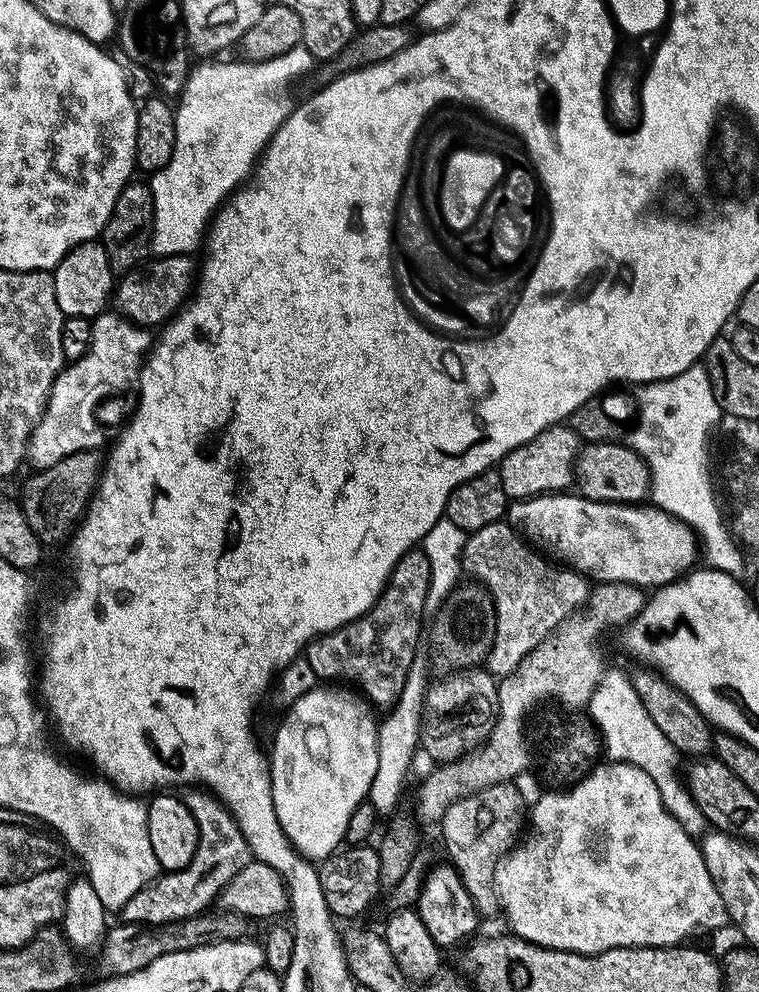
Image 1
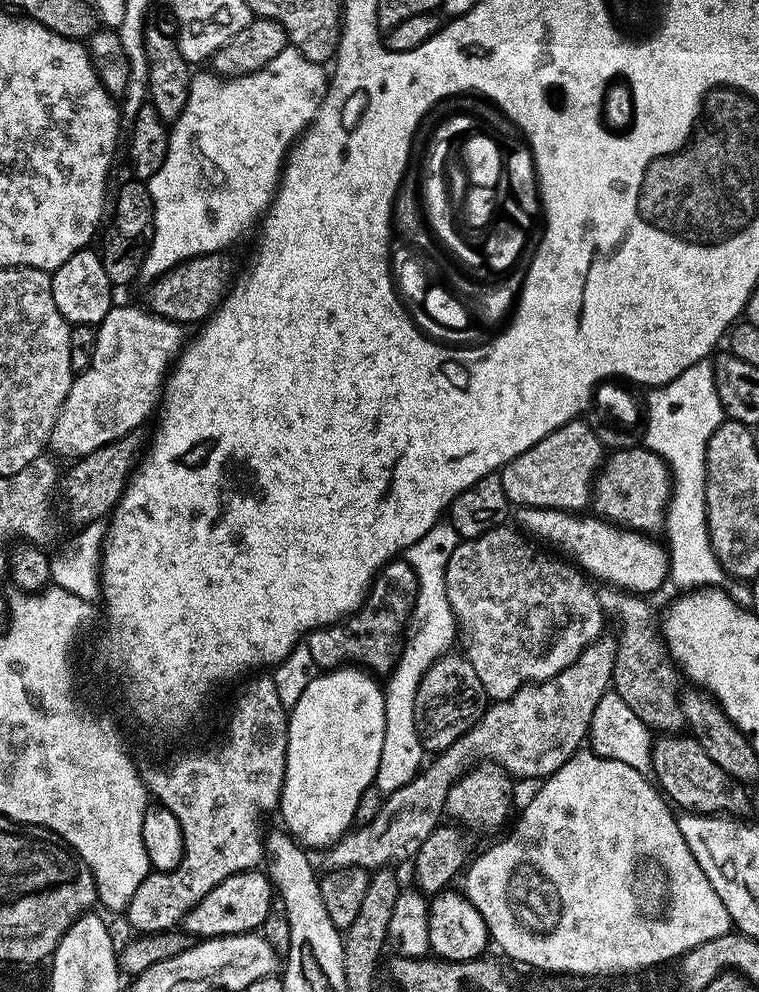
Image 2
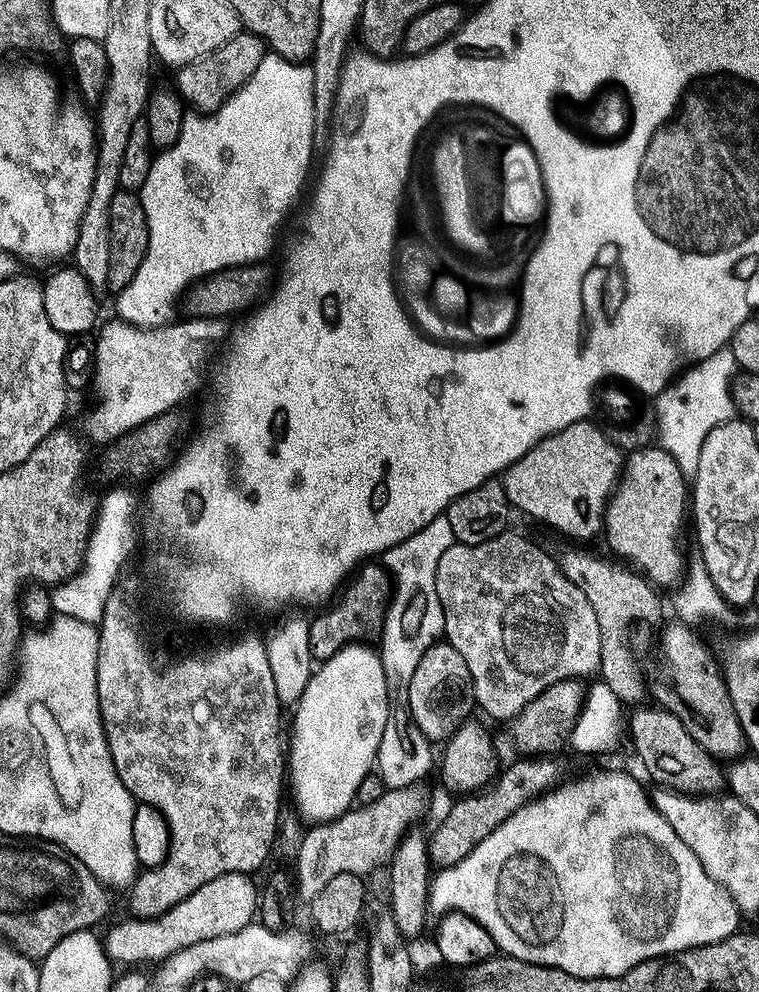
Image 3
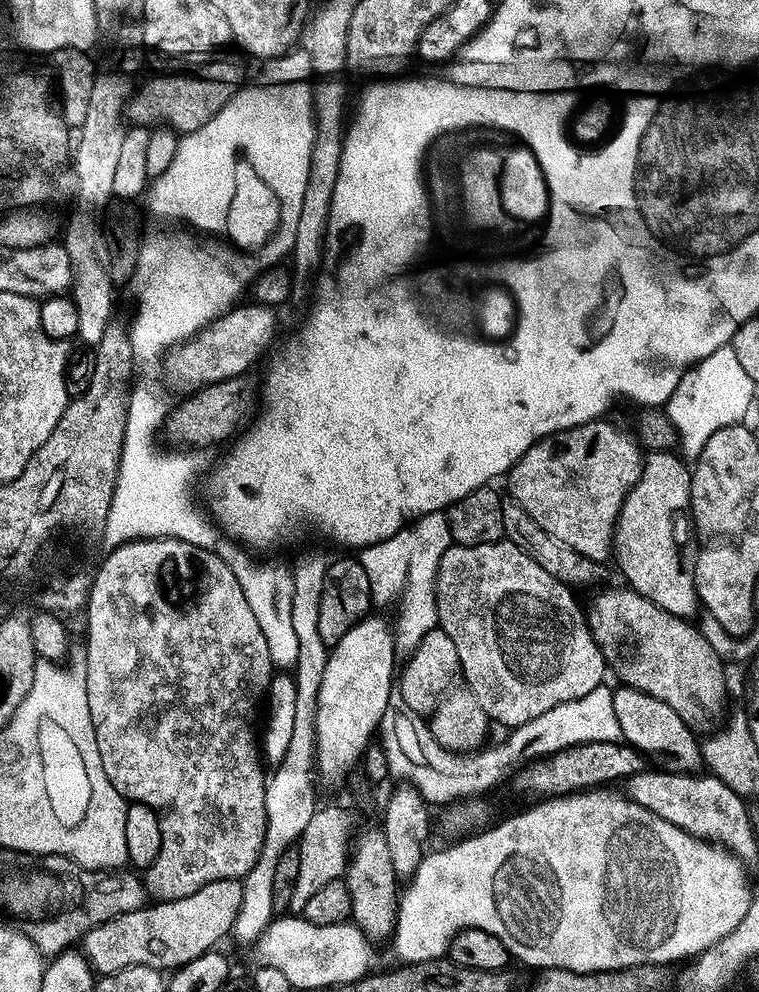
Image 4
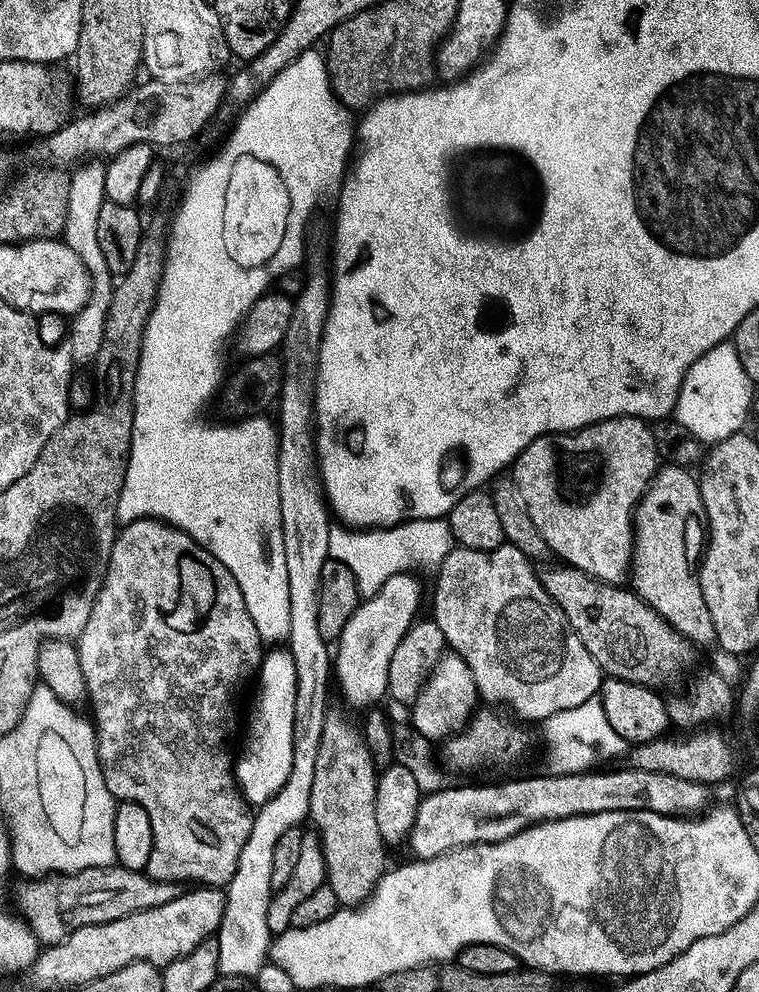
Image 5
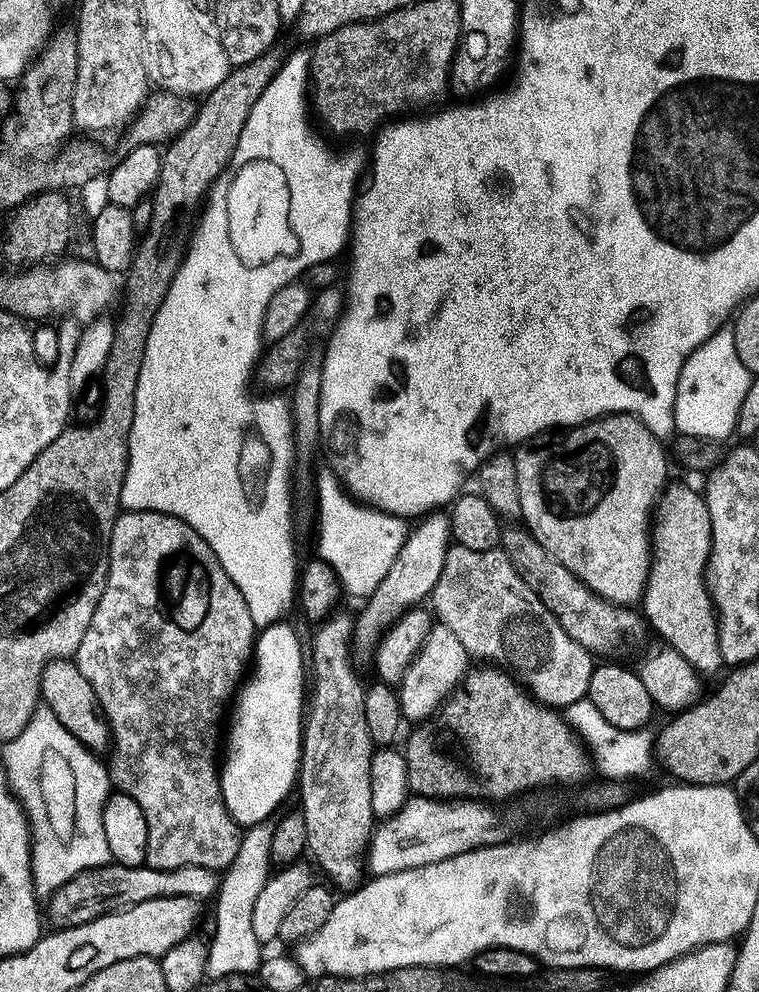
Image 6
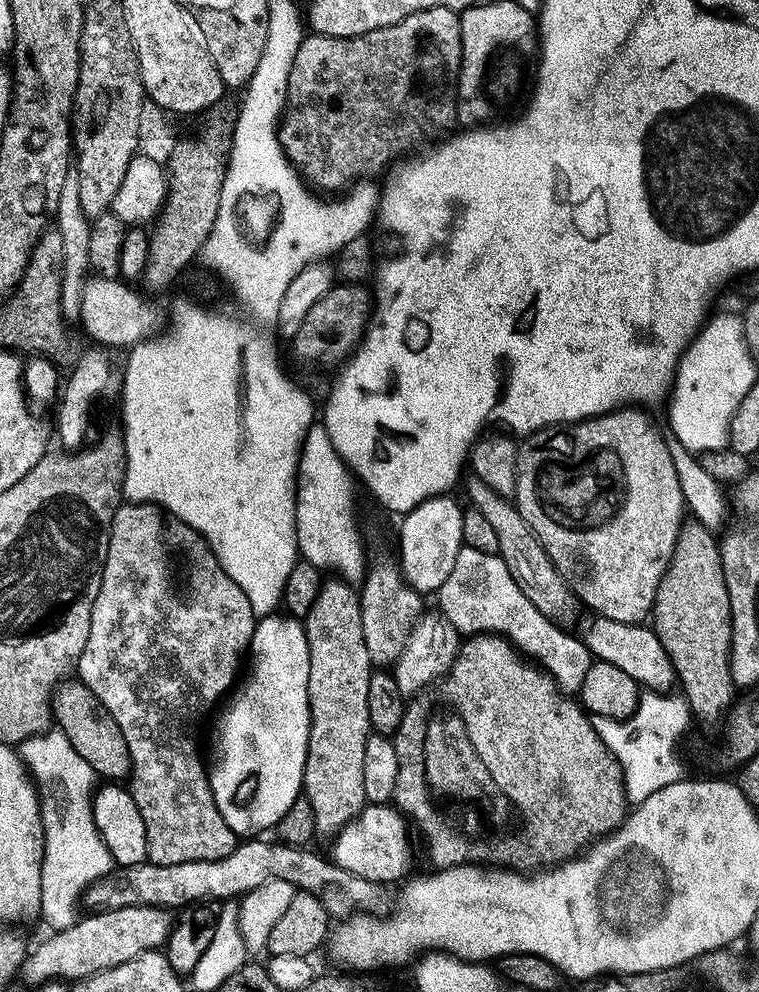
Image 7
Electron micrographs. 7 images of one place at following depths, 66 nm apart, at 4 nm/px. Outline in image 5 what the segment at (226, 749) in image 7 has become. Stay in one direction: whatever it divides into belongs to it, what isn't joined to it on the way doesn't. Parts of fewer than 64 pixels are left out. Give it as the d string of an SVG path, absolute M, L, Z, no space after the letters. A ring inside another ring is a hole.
M272 650L260 661L258 681L260 697L248 724L248 741L244 753L234 764L237 785L247 803L266 803L284 785L294 758L294 702L296 701L296 670L294 658L287 650Z

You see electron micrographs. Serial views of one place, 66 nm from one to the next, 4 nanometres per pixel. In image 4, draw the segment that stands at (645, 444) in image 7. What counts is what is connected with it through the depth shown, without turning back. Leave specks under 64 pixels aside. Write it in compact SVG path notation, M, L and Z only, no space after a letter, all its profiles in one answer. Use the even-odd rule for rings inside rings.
M604 418L592 420L589 424L579 424L552 436L543 436L506 473L508 492L512 495L509 497L524 507L533 524L578 554L599 562L604 562L607 556L609 559L613 555L620 507L630 489L640 480L646 459L637 437L631 431L623 432L606 421Z

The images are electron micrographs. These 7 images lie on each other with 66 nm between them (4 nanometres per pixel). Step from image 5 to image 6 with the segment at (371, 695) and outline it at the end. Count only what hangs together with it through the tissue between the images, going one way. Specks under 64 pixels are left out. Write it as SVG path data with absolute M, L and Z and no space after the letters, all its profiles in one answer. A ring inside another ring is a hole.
M428 514L411 529L401 552L389 573L386 574L375 593L366 600L364 609L354 620L354 644L357 649L375 649L381 636L410 608L415 608L423 598L431 597L432 591L442 578L442 568L446 565L447 552L453 543L452 526L447 515Z

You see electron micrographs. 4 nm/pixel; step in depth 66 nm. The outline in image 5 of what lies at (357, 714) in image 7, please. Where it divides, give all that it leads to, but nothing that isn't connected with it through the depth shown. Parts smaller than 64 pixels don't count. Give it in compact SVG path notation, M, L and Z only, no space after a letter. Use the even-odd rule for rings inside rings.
M329 711L322 726L322 740L318 746L318 758L314 762L314 784L310 786L310 824L320 838L320 849L324 855L326 886L334 890L341 906L359 906L375 890L376 884L386 871L384 851L386 845L382 834L378 834L378 818L374 818L376 805L376 777L378 769L372 761L370 750L364 741L359 723L356 724L344 712Z

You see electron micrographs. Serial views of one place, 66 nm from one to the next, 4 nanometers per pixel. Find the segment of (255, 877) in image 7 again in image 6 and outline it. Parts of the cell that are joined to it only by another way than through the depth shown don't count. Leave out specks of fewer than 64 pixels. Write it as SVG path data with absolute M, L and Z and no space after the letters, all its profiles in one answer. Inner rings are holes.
M115 862L100 868L80 872L53 892L46 904L46 916L52 919L51 927L59 930L82 926L107 912L119 912L138 902L150 902L150 898L194 898L201 902L211 901L220 891L221 877L206 866L182 866L178 870L154 870L144 864L122 866Z

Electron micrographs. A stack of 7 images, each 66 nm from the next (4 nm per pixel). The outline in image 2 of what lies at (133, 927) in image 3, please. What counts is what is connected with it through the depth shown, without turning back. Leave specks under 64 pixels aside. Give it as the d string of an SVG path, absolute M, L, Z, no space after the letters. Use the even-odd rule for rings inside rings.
M260 870L239 872L214 886L198 906L189 910L182 919L183 931L193 938L217 936L238 936L252 934L263 929L264 919L273 915L274 885L267 875Z

